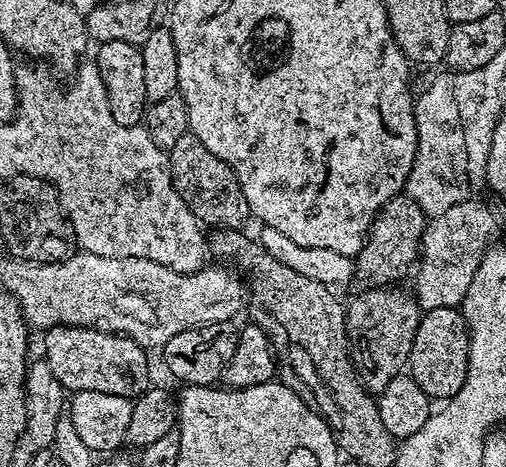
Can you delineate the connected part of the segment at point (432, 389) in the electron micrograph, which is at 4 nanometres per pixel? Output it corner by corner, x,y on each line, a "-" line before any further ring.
438,307
432,311
423,311
419,317
417,333
413,337
413,349
409,360
409,374
421,385
428,399
432,401
446,401
451,399
465,385
467,366
469,365
469,333
467,322
463,320
463,313
459,307

